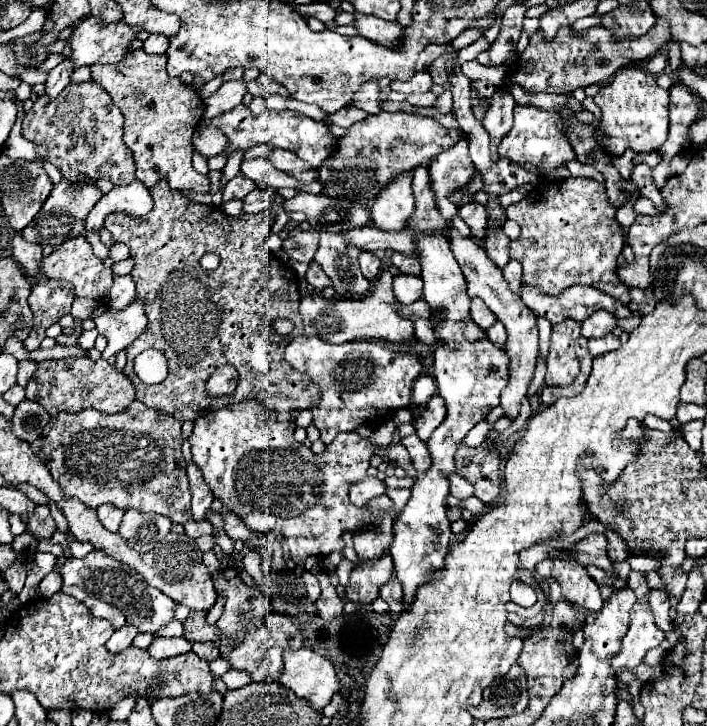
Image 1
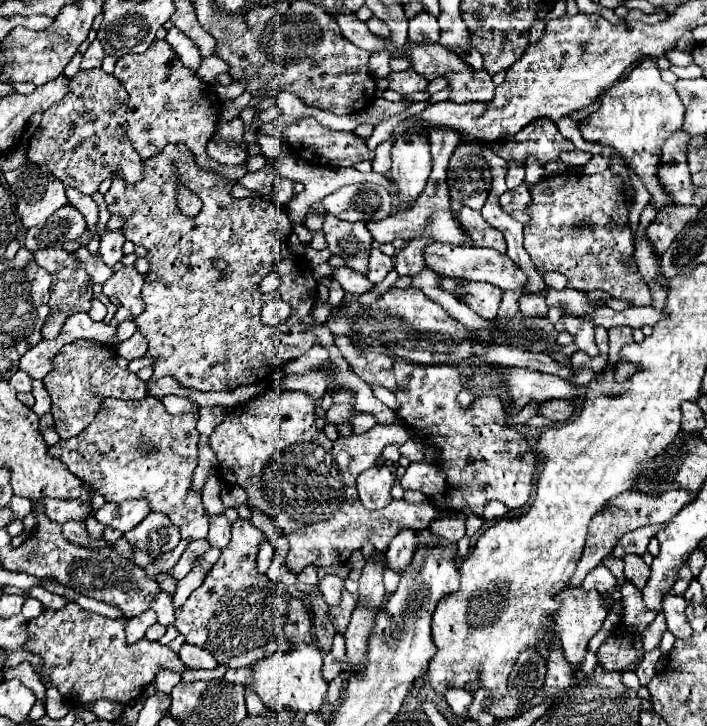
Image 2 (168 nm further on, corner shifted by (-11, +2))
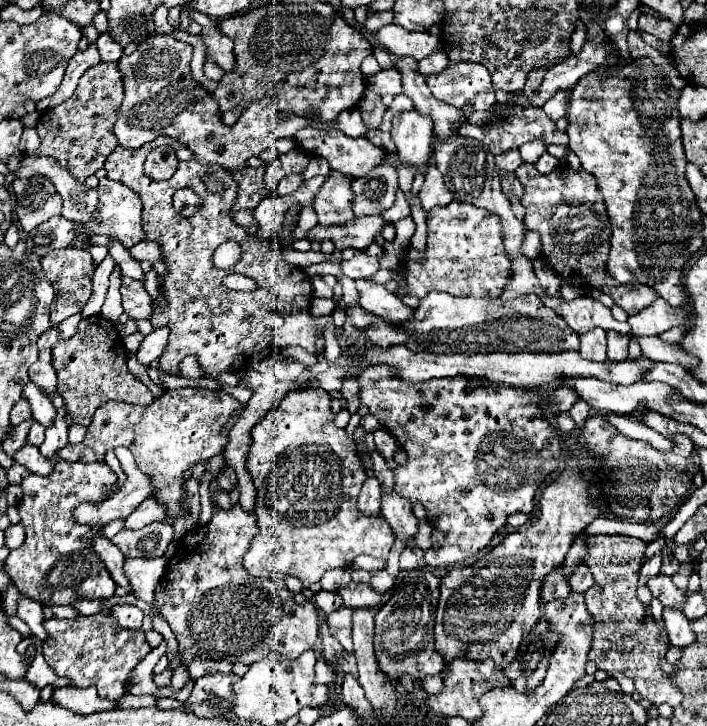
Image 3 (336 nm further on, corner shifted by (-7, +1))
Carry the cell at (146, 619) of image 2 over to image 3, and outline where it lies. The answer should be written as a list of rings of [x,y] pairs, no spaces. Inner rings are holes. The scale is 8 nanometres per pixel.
[[[116,604],[112,608],[112,616],[120,622],[120,626],[124,626],[128,630],[140,630],[142,628],[144,612],[138,606],[132,606],[132,604]]]

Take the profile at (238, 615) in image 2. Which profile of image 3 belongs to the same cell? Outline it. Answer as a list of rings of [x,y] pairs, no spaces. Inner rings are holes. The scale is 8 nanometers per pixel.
[[[234,504],[230,510],[214,506],[210,522],[194,526],[180,540],[176,554],[168,560],[166,570],[162,574],[162,582],[156,586],[154,608],[176,634],[184,666],[188,666],[196,656],[252,664],[256,660],[262,660],[266,654],[276,652],[282,658],[294,660],[302,652],[314,648],[320,630],[320,614],[314,602],[306,600],[298,604],[294,602],[294,594],[284,586],[278,588],[278,584],[268,578],[252,578],[244,570],[242,556],[256,534],[258,534],[256,514],[242,510],[240,504]]]

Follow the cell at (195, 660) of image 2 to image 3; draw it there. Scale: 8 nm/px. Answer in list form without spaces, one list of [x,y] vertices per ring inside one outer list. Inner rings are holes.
[[[196,658],[190,666],[190,676],[194,680],[198,680],[200,676],[206,676],[206,674],[214,674],[214,672],[230,672],[232,670],[232,662],[214,662],[214,660],[202,660],[202,658]]]

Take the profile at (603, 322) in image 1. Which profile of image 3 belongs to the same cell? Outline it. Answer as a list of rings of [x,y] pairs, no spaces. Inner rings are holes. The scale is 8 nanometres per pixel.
[[[656,298],[648,308],[644,308],[640,314],[630,316],[628,324],[632,326],[634,334],[638,336],[658,336],[672,326],[686,324],[688,322],[688,312],[684,308],[672,308],[668,302],[662,298]]]

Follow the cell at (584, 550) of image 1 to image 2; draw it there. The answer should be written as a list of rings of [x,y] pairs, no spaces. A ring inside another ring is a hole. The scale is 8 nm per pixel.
[[[624,555],[622,561],[626,579],[630,579],[638,589],[642,589],[648,581],[648,565],[642,561],[640,555]]]

